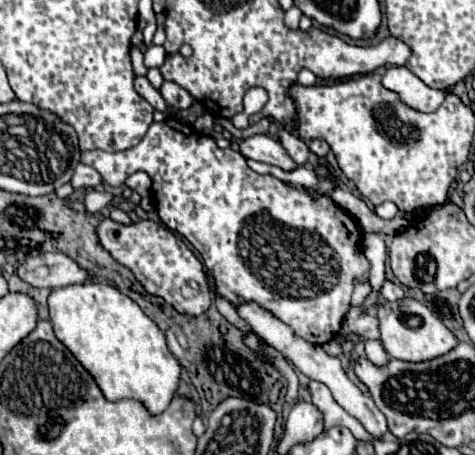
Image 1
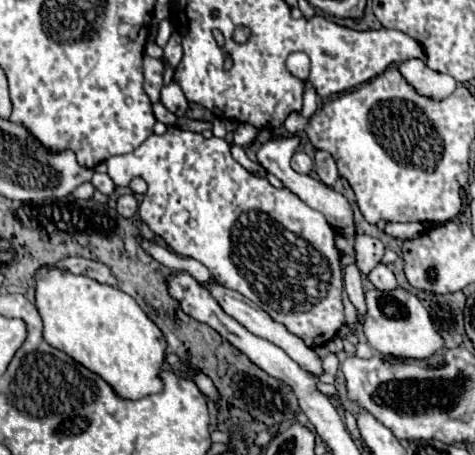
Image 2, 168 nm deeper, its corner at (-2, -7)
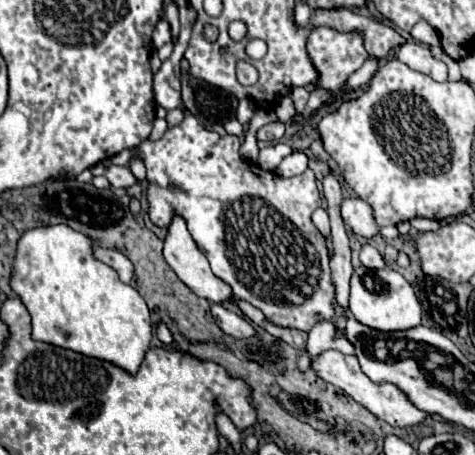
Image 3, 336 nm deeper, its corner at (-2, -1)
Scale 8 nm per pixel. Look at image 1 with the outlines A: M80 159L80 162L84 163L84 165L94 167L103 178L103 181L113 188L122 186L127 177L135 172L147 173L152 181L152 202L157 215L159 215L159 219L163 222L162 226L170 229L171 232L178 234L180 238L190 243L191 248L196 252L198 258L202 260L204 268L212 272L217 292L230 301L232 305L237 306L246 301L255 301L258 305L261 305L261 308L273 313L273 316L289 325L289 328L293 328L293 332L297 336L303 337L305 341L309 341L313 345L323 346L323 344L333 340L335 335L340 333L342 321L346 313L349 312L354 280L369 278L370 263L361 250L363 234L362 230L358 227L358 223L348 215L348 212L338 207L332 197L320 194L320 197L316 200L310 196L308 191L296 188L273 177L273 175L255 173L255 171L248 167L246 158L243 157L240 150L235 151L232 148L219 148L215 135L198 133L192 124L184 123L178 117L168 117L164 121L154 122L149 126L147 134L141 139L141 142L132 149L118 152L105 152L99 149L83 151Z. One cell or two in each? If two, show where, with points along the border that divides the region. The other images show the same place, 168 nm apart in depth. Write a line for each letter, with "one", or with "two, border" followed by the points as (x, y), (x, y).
A: one

